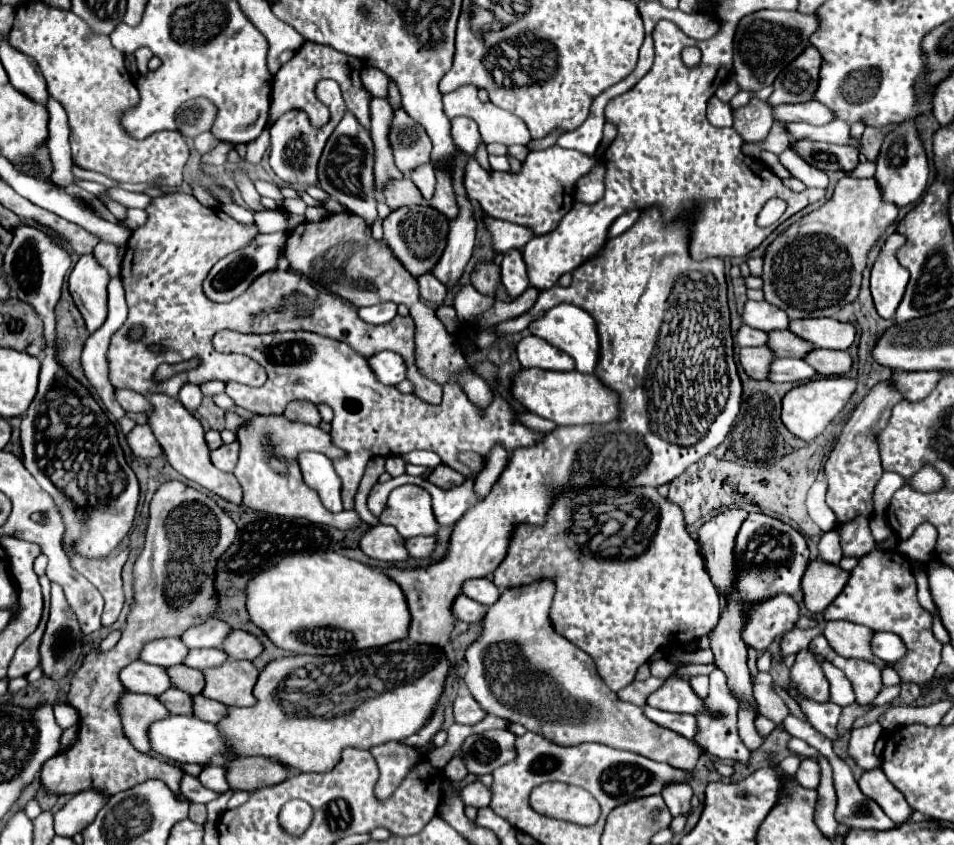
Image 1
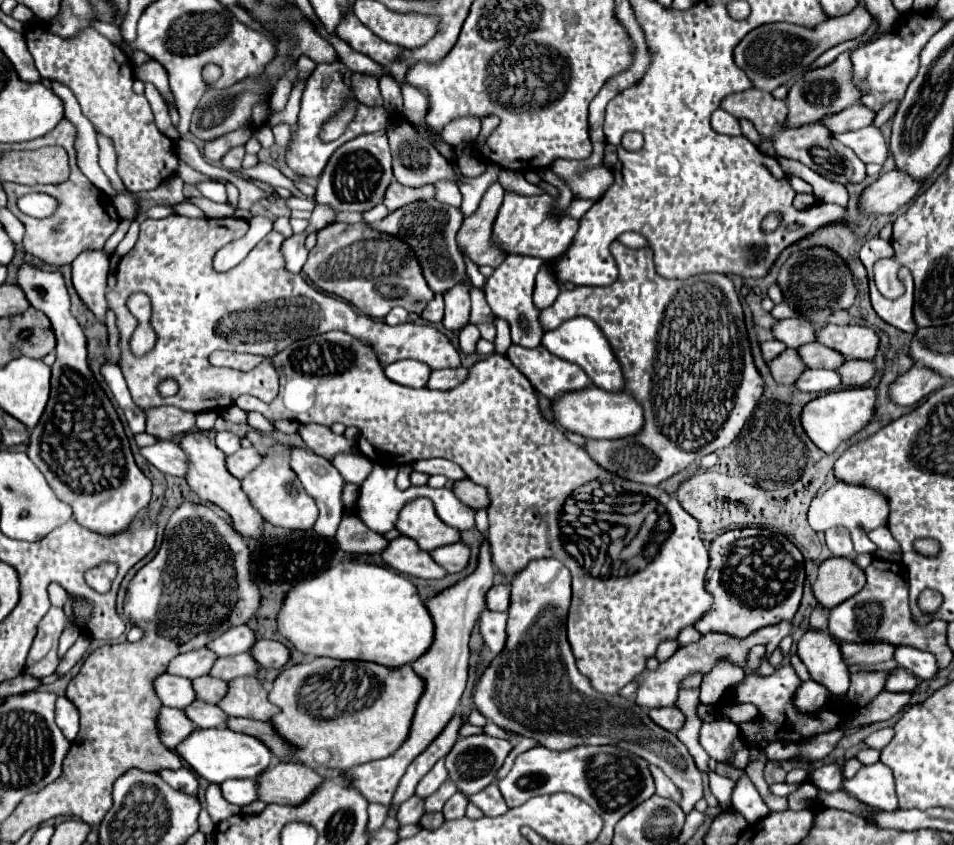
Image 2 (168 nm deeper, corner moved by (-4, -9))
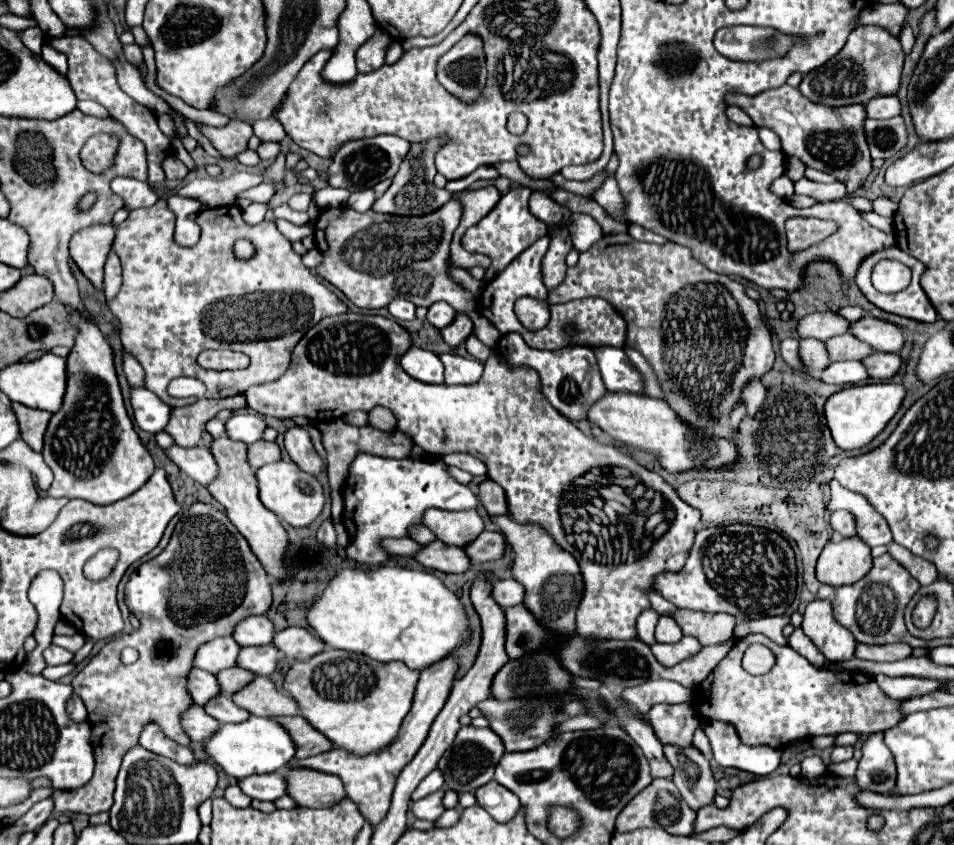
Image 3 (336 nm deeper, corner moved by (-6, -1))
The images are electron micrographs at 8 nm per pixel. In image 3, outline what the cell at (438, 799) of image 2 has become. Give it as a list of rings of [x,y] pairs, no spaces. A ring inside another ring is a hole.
[[[442,790],[418,800],[412,804],[412,814],[420,820],[438,820],[444,812],[444,806],[442,806]]]

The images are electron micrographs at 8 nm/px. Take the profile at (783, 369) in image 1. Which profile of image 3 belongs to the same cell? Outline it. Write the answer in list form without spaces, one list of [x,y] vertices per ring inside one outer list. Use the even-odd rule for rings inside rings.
[[[850,360],[850,362],[832,362],[822,374],[820,380],[824,380],[826,384],[840,384],[840,386],[856,386],[866,382],[868,370],[864,368],[862,362],[858,360]]]

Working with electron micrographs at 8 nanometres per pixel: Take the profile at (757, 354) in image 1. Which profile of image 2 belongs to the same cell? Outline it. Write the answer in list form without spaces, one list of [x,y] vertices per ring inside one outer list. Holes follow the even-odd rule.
[[[786,348],[782,356],[776,356],[768,362],[768,368],[772,378],[778,380],[778,384],[794,384],[806,366],[792,348]]]

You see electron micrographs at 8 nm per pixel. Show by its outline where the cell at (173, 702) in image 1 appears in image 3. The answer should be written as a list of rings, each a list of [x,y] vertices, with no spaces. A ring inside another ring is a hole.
[[[224,694],[212,698],[212,700],[204,706],[204,710],[206,710],[212,718],[216,718],[220,724],[224,724],[224,722],[244,722],[244,720],[250,718],[250,712],[248,712],[248,710],[236,706],[236,704],[232,702],[232,698],[230,698],[230,696],[224,696]]]

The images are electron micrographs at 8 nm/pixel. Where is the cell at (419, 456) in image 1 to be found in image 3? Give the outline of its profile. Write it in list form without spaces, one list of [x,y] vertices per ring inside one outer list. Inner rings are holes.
[[[448,454],[448,456],[444,456],[444,462],[448,466],[456,466],[460,470],[466,470],[466,472],[470,472],[474,476],[486,476],[486,472],[488,472],[484,462],[470,456],[470,454]]]

